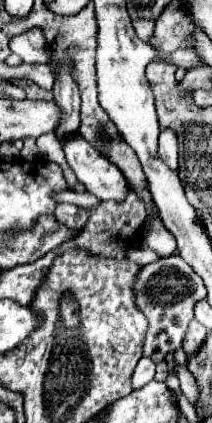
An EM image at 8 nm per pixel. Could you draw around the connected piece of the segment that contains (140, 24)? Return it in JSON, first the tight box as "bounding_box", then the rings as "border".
{"bounding_box":[133,19,155,41],"border":[[[135,19],[133,21],[133,29],[135,29],[137,37],[143,41],[149,41],[149,37],[153,35],[153,27],[155,27],[155,21],[149,21],[149,19]]]}

